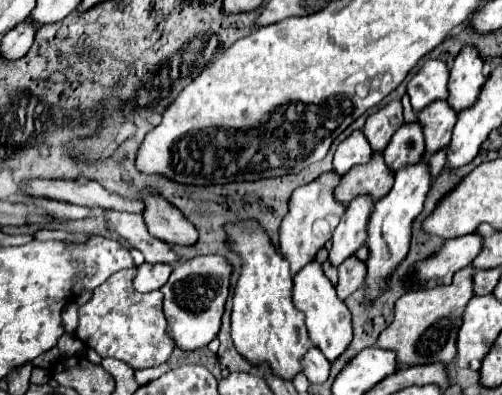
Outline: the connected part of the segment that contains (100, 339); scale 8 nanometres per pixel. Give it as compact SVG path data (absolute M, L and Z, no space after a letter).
M134 268L130 270L122 270L112 274L104 284L100 284L100 288L92 290L92 298L80 306L80 324L76 330L76 336L88 346L94 348L102 358L112 356L118 358L126 364L130 364L134 370L138 368L150 368L150 366L160 366L168 360L168 356L172 354L174 342L166 332L166 318L162 314L162 294L156 292L148 292L148 294L140 294L132 288L132 278L134 278Z

